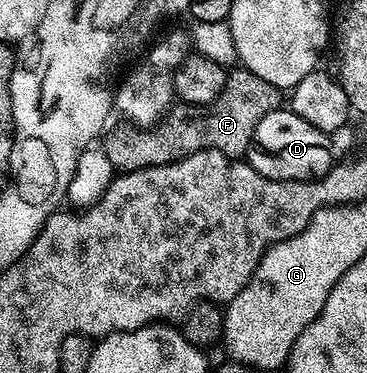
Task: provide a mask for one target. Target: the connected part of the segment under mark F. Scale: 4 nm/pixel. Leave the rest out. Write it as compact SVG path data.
M235 69L228 74L225 89L221 89L212 103L203 107L172 106L158 123L149 127L128 122L124 122L123 127L112 126L106 132L101 148L119 173L179 163L198 151L223 151L232 157L243 157L251 147L253 133L261 117L270 111L280 110L279 95L280 88L269 85L269 81L257 77L257 73Z

